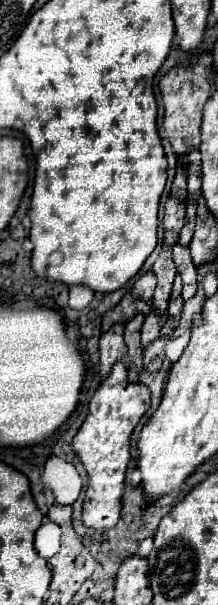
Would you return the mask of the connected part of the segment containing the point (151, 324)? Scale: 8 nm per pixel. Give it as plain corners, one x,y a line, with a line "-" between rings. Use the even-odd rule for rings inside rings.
155,309
145,317
145,323
143,323
143,329
141,329
141,341
143,341
143,347
147,347
153,339
159,337
159,331
165,323
165,315
159,315

